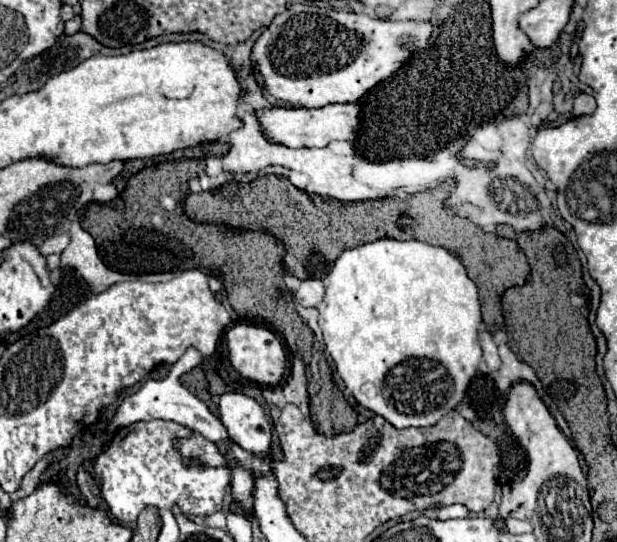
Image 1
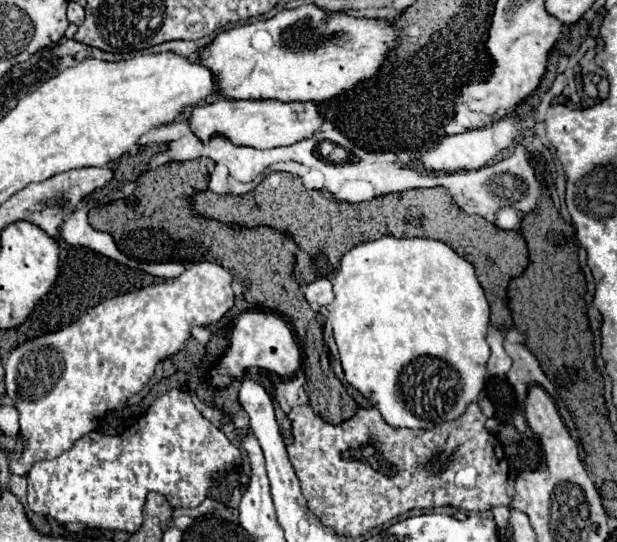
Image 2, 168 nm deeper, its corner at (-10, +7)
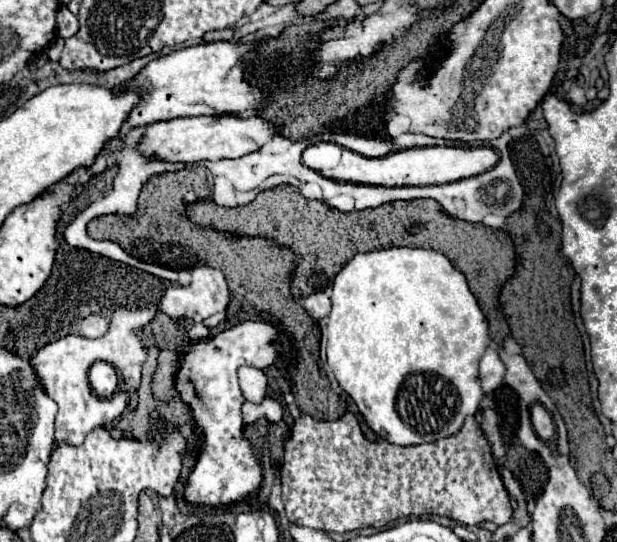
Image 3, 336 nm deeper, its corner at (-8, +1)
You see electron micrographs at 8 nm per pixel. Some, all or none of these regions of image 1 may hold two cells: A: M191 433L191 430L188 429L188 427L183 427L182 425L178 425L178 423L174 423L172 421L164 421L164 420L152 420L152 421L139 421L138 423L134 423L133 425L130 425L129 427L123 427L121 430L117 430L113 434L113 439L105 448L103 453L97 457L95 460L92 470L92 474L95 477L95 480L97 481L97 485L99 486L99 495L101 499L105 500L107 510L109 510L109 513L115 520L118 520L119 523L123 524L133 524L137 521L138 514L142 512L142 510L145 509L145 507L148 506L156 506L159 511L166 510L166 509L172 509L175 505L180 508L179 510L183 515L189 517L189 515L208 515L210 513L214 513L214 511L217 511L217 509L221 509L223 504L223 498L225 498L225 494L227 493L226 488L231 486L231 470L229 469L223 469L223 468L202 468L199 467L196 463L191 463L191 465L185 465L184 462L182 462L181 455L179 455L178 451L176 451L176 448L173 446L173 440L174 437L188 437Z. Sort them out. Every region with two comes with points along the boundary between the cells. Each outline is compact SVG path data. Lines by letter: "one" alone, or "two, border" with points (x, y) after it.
A: one

